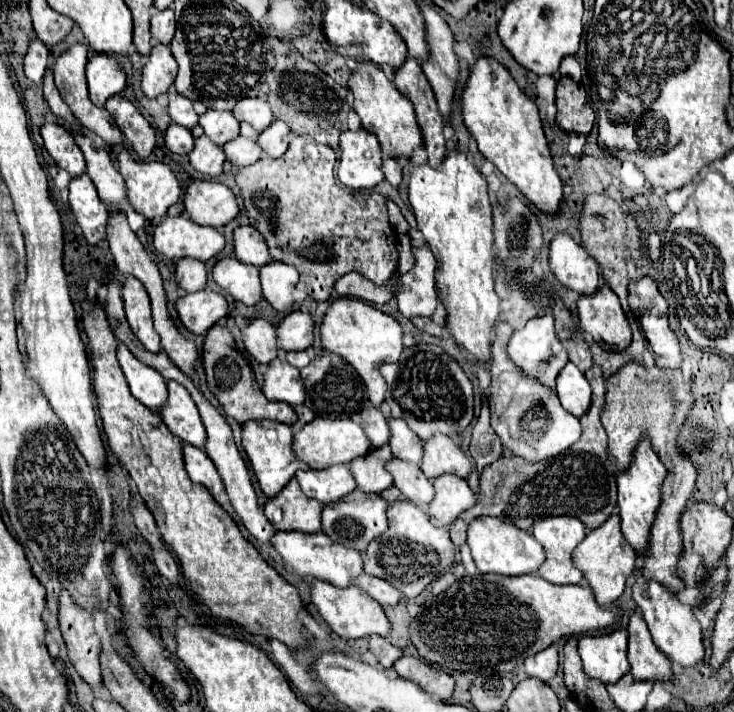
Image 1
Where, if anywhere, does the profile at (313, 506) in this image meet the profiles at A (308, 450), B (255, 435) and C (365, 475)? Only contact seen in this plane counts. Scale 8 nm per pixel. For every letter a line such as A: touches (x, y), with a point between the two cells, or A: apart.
A: apart
B: touches (283, 488)
C: apart

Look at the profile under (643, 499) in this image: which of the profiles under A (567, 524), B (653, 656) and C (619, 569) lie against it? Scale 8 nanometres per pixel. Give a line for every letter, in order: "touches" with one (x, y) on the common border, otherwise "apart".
A: apart
B: apart
C: touches (625, 536)

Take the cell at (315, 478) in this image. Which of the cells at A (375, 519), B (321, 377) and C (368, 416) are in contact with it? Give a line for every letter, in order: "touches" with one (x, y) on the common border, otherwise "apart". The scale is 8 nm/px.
A: touches (341, 498)
B: apart
C: apart

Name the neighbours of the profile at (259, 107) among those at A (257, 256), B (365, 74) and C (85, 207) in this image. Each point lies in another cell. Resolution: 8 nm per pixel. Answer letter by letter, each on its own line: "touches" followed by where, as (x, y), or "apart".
A: apart
B: apart
C: apart

